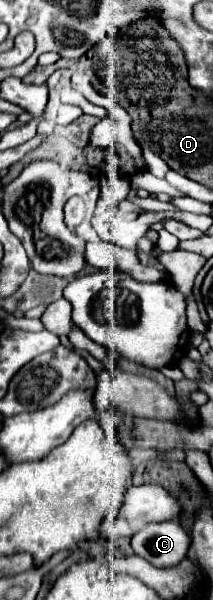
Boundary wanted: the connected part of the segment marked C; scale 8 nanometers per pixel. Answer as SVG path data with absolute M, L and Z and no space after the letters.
M177 521L147 523L131 539L135 555L147 559L155 567L173 567L185 559L189 535Z

